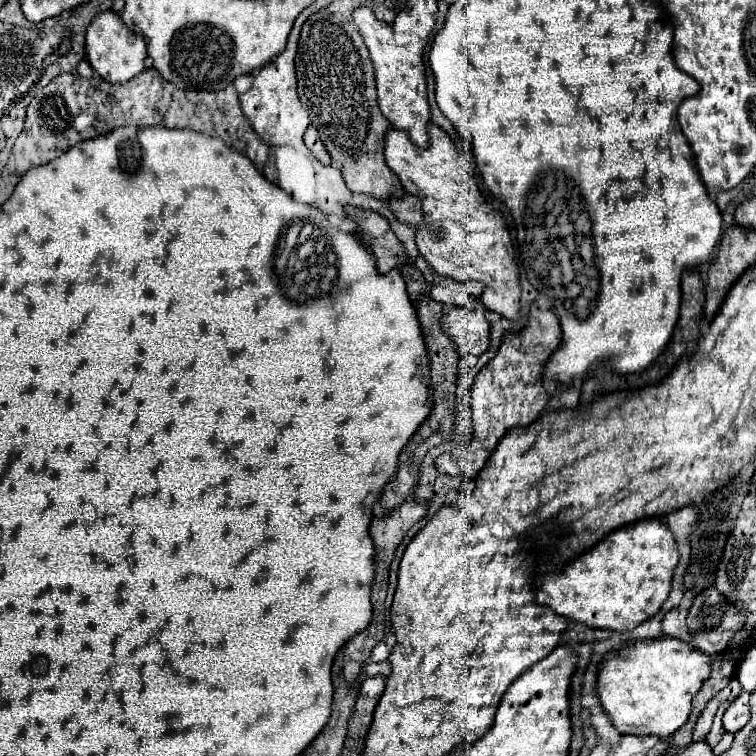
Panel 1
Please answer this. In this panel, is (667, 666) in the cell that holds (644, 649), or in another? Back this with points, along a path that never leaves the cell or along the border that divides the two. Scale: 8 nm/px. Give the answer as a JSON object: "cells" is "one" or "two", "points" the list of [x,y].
{"cells":"one","points":[[654,661]]}

